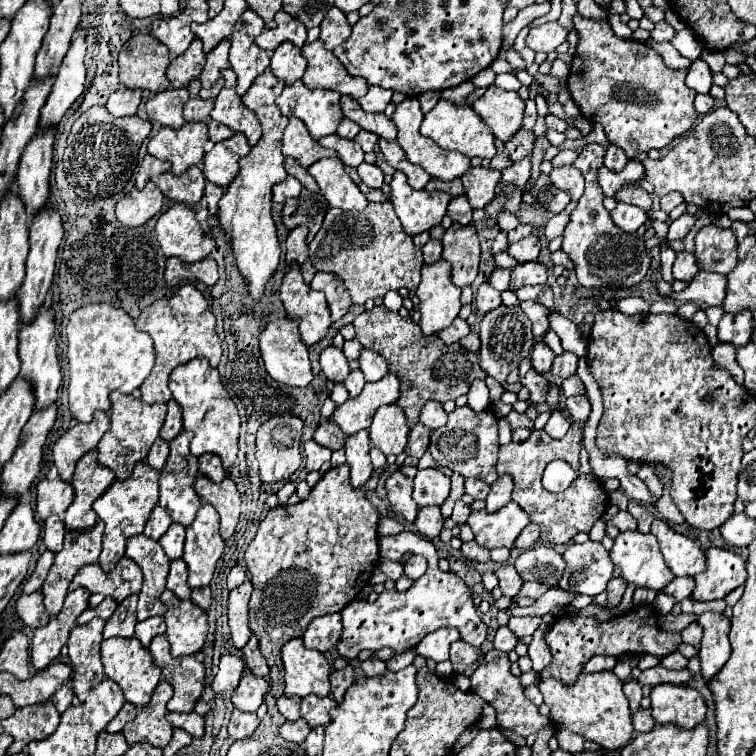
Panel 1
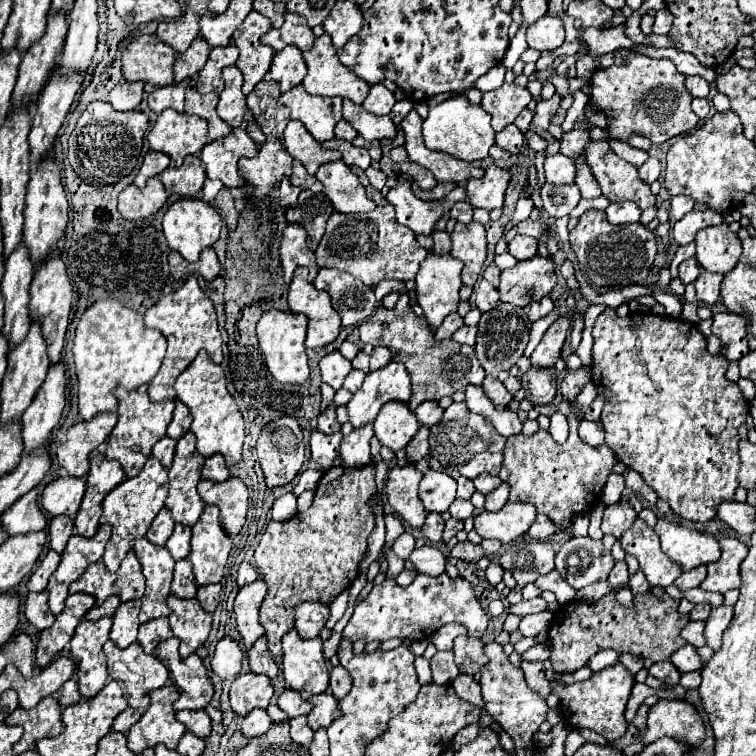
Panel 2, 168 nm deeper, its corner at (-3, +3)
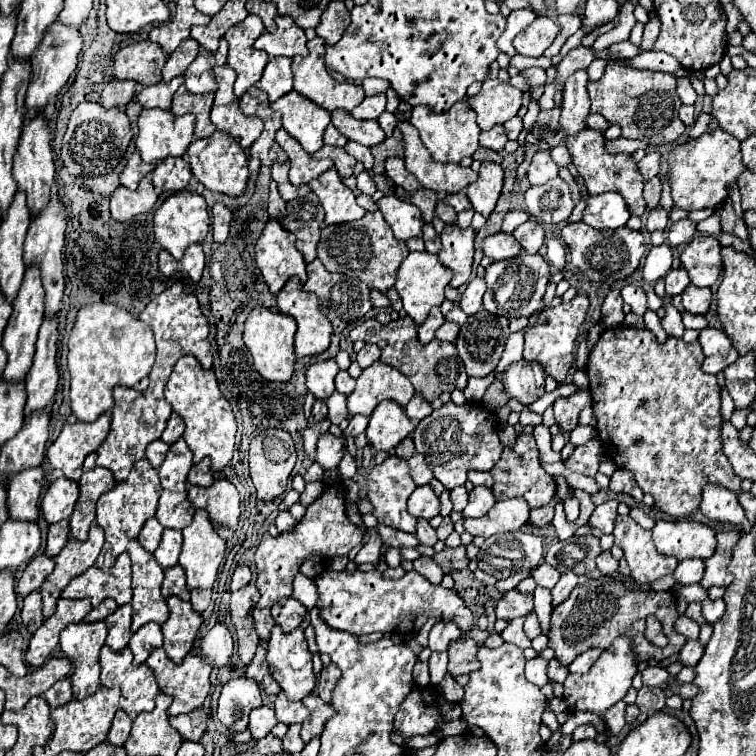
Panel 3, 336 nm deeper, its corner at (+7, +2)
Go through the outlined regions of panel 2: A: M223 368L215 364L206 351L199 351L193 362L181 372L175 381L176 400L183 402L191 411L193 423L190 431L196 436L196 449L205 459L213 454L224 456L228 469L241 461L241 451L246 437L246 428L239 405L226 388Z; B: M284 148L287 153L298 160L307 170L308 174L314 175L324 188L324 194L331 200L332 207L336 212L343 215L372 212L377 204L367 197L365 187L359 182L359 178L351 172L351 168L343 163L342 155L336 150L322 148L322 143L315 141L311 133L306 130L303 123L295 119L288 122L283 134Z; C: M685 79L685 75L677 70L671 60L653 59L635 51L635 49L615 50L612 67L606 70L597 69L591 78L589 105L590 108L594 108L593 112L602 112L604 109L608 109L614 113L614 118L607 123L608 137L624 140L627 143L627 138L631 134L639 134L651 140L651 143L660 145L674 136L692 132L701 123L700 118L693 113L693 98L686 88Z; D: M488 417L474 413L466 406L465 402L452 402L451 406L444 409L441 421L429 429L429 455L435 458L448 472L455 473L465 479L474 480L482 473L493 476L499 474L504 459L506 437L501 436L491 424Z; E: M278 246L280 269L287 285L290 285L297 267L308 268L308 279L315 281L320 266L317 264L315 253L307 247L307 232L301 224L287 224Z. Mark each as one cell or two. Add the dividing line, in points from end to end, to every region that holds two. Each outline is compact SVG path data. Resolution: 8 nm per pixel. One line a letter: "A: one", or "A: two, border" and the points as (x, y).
A: one
B: two, border (341, 160), (323, 163), (314, 175)
C: one
D: one
E: one

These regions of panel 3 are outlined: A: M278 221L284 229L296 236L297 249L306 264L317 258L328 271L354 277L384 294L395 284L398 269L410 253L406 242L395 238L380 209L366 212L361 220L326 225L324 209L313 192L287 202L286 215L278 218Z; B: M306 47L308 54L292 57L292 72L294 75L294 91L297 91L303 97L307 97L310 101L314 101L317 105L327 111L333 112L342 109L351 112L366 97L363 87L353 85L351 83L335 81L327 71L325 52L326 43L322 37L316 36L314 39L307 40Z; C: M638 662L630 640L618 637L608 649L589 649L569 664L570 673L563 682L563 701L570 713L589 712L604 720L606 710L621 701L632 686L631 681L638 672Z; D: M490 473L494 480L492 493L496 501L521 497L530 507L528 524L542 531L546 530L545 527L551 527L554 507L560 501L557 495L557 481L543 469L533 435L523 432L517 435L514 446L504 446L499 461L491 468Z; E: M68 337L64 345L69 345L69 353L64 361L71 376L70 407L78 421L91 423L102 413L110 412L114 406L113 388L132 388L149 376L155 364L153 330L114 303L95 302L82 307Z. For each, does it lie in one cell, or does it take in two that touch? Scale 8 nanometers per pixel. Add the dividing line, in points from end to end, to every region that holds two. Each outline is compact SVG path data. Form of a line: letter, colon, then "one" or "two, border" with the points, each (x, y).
A: two, border (324, 224), (320, 229), (319, 239), (315, 247), (316, 257)
B: one
C: two, border (603, 650), (587, 672), (582, 674), (570, 672)
D: two, border (556, 494), (545, 506), (530, 509)
E: one

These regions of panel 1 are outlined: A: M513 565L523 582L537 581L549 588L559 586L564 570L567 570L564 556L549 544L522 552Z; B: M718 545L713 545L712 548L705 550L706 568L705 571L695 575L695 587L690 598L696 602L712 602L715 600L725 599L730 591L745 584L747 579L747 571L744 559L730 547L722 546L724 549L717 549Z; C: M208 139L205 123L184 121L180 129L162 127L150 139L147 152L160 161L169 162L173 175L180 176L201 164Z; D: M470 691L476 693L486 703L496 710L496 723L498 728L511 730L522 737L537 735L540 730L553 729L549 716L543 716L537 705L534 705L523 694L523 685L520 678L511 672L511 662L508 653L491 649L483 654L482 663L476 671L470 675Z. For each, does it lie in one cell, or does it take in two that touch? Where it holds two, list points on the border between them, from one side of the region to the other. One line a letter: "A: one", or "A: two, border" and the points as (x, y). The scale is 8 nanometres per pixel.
A: one
B: one
C: one
D: one

